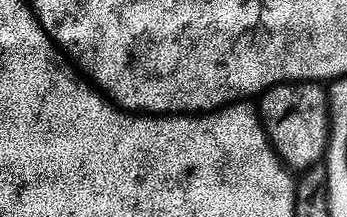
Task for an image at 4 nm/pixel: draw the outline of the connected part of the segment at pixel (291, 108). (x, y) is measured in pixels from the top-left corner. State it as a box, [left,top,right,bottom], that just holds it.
[258,82,330,171]

